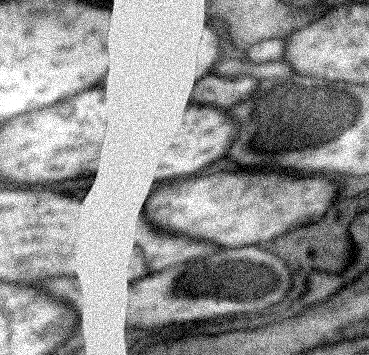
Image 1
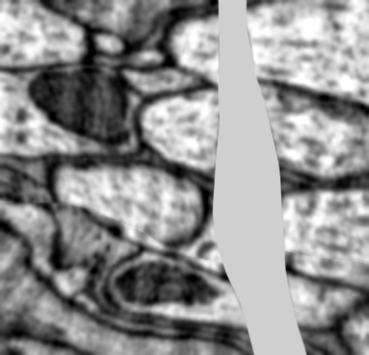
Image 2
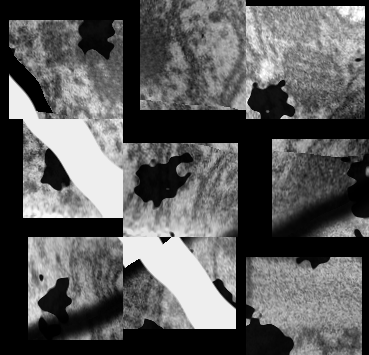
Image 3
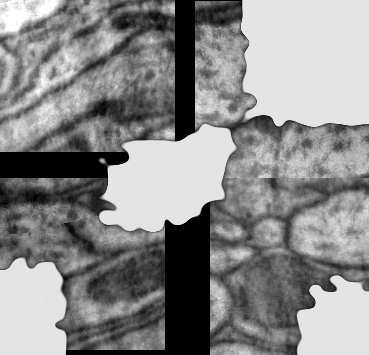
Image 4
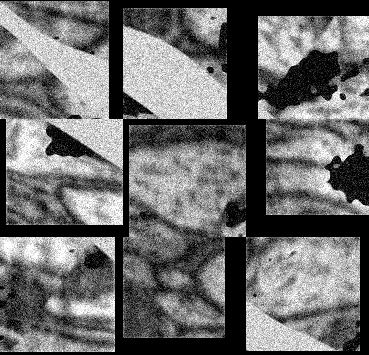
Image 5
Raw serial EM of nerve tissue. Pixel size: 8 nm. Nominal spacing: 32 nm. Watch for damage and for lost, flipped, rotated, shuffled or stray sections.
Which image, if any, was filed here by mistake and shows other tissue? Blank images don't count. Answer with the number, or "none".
3

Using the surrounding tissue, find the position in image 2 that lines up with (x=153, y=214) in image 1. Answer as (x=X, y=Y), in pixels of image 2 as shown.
(x=193, y=214)

